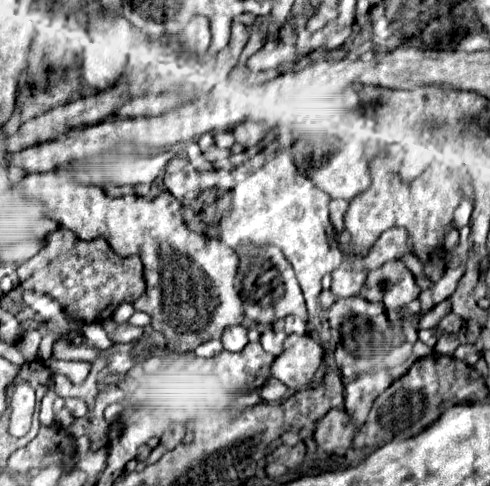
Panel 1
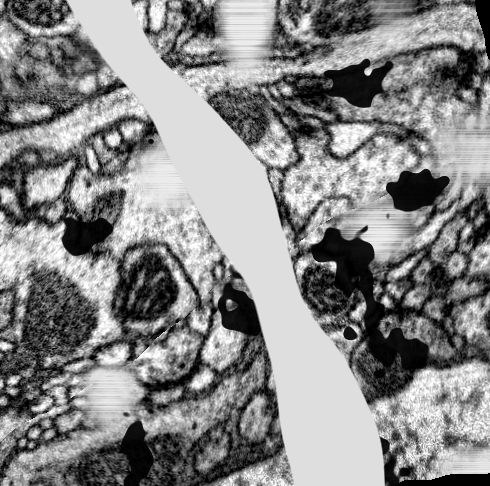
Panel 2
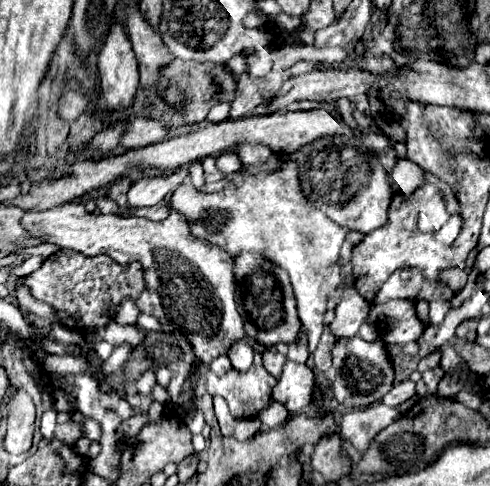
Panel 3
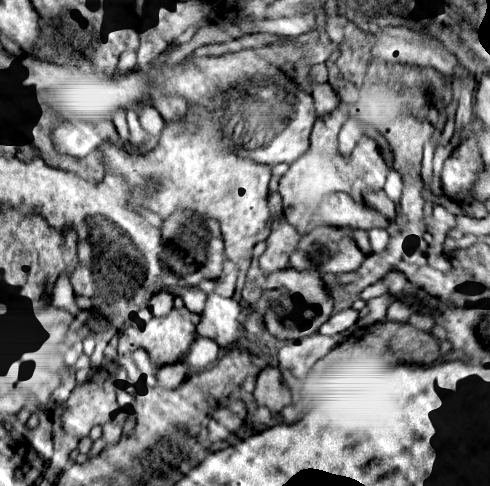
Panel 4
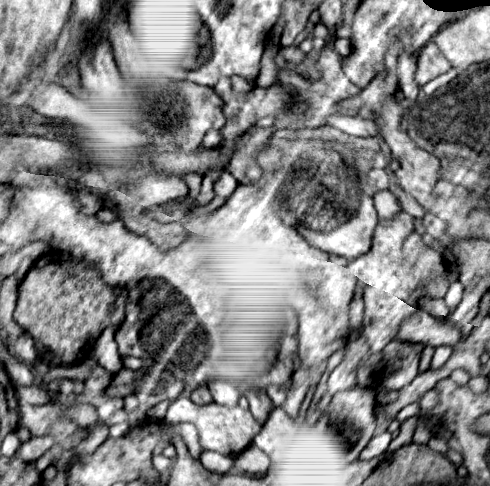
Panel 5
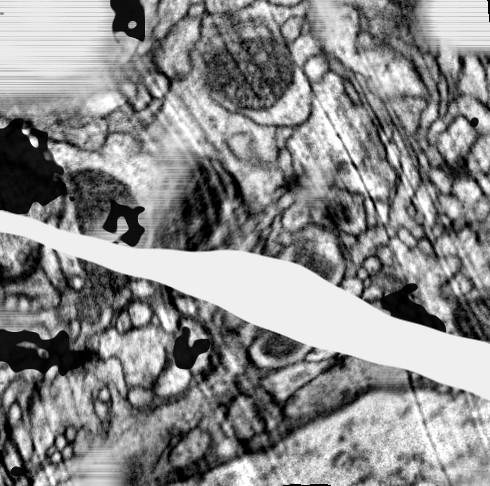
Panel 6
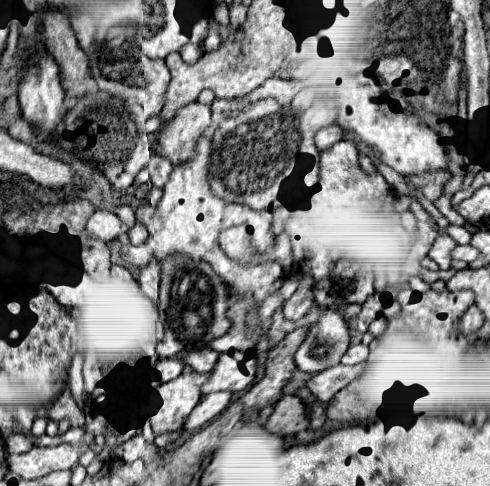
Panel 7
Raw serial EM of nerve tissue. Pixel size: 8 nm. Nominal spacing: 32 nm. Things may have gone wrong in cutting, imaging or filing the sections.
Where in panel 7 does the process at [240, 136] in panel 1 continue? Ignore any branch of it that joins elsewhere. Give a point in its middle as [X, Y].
[178, 138]

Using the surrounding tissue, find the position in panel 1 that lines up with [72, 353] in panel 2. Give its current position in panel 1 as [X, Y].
[204, 333]

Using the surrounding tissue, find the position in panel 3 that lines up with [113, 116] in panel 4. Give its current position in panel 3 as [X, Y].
[190, 164]

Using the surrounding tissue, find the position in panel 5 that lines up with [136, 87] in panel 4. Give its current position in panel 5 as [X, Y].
[219, 158]

